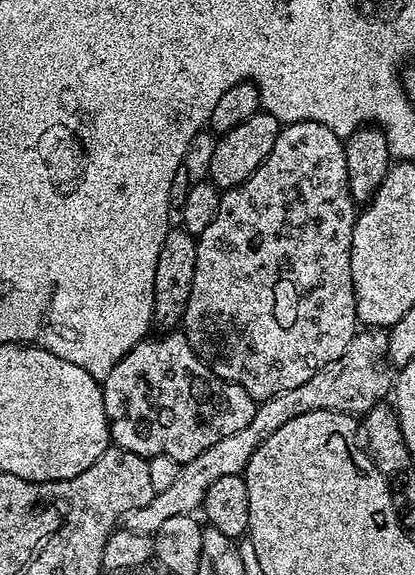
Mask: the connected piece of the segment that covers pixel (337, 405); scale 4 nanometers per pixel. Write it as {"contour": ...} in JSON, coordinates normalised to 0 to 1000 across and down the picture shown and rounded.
{"contour":[[[923,574],[858,576],[855,586],[846,590],[831,616],[822,616],[822,623],[812,623],[802,630],[793,630],[773,643],[764,643],[764,650],[754,650],[754,657],[745,657],[745,664],[725,664],[725,671],[706,671],[706,678],[687,678],[677,685],[651,689],[643,696],[631,697],[617,708],[610,729],[581,748],[571,748],[571,755],[552,755],[552,762],[533,762],[533,769],[518,770],[516,776],[504,776],[504,783],[494,783],[494,790],[475,790],[475,797],[465,797],[453,807],[439,809],[427,824],[427,833],[417,837],[417,845],[407,845],[407,852],[378,856],[352,880],[340,880],[330,887],[311,887],[311,894],[296,897],[294,917],[308,918],[320,929],[349,929],[352,932],[371,934],[373,923],[405,901],[458,897],[477,892],[489,882],[494,852],[504,852],[504,845],[513,845],[513,838],[523,838],[533,831],[586,828],[595,817],[600,797],[610,797],[610,783],[619,783],[619,776],[629,776],[629,769],[639,769],[639,762],[648,762],[648,755],[658,755],[665,748],[677,748],[677,741],[687,741],[687,734],[696,734],[696,727],[733,723],[754,713],[882,720],[908,703],[925,701],[947,675],[947,647],[935,637],[933,591],[935,579]]]}

